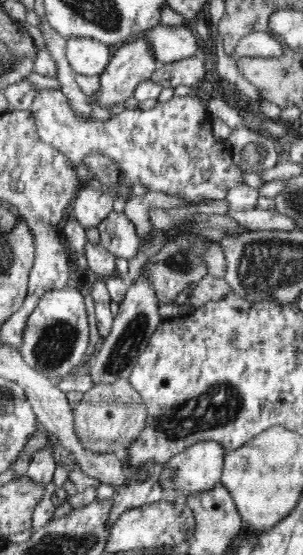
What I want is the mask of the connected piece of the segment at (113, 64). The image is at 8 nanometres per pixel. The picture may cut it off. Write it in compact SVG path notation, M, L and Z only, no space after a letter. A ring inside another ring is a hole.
M139 35L133 40L118 46L109 59L105 70L101 72L98 89L91 97L96 102L99 102L99 107L111 109L118 102L123 102L127 98L133 97L133 91L137 88L137 85L140 82L151 79L157 65L158 63L154 59L152 49L144 39L144 35Z

